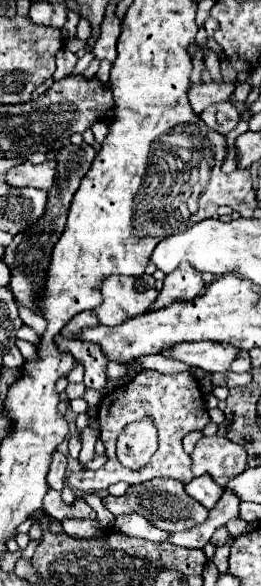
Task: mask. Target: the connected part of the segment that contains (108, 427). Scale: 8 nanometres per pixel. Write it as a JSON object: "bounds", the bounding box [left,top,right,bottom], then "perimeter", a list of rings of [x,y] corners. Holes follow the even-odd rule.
{"bounds":[68,371,210,493],"perimeter":[[[142,371],[130,383],[104,395],[100,409],[98,409],[98,423],[102,427],[100,437],[102,437],[106,453],[108,453],[108,463],[97,471],[82,469],[78,473],[72,473],[68,477],[68,485],[72,489],[76,489],[76,493],[102,491],[120,481],[130,484],[144,483],[154,477],[170,477],[170,479],[178,479],[182,483],[190,483],[194,475],[190,469],[190,455],[186,455],[182,449],[182,439],[190,431],[198,431],[206,423],[210,423],[210,417],[208,417],[200,387],[188,371],[178,373],[178,375],[162,375],[158,371]],[[144,417],[150,417],[154,427],[158,429],[158,439],[160,439],[158,451],[152,455],[152,459],[148,461],[146,467],[131,470],[123,467],[116,457],[116,439],[128,423],[140,421]]]}

